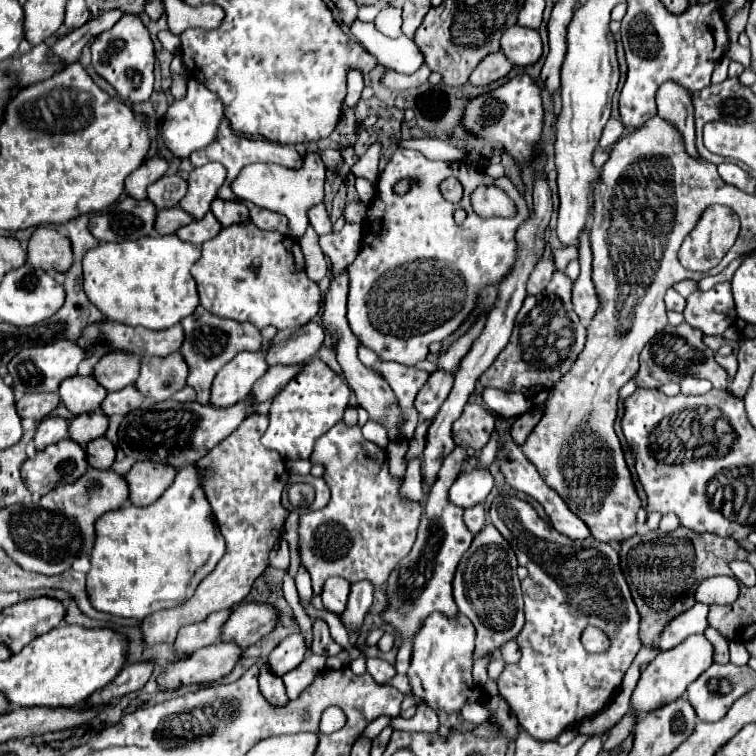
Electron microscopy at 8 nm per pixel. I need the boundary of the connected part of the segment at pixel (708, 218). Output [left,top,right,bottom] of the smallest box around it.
[679,206,739,272]

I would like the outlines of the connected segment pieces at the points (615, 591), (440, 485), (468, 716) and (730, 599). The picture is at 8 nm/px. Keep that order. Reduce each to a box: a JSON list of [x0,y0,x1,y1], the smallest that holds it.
[[489,496,641,740],[381,446,473,694],[461,702,489,724],[695,576,739,606]]

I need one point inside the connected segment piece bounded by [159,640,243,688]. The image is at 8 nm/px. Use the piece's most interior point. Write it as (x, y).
(209, 664)

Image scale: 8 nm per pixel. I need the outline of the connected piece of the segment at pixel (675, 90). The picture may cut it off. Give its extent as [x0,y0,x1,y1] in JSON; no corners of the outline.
[657,82,699,158]

